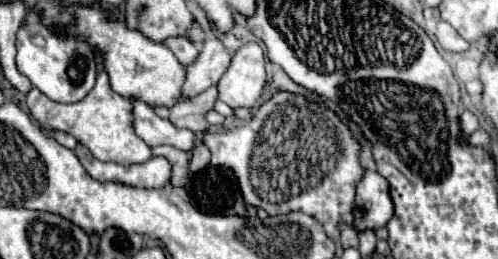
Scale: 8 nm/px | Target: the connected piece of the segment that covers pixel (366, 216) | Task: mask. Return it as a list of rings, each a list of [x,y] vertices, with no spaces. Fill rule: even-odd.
[[[360,136],[360,164],[364,170],[362,180],[356,184],[354,198],[354,222],[352,228],[356,232],[376,230],[386,226],[386,222],[394,216],[394,204],[388,192],[388,182],[376,172],[376,166],[370,156],[370,146],[362,142]]]

